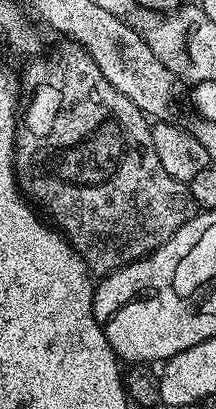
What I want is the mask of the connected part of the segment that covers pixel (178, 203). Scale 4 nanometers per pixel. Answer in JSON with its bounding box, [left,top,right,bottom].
[16,43,198,275]

